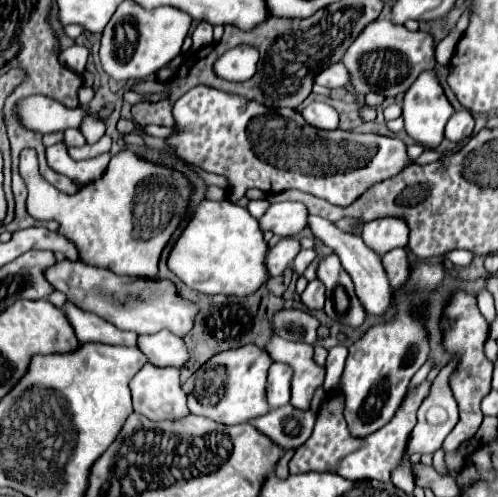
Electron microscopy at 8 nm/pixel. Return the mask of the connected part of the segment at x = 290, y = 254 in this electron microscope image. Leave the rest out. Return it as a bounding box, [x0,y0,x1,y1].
[264,237,300,277]

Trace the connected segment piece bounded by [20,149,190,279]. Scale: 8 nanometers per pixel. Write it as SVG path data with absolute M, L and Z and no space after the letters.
M24 149L20 153L20 175L28 187L28 199L26 209L34 219L54 219L58 221L58 233L64 235L68 241L72 241L78 249L78 257L96 267L106 267L114 273L122 273L128 277L142 277L142 279L154 279L158 273L158 257L162 249L166 247L168 239L172 237L174 229L180 223L180 217L186 211L186 203L190 199L190 185L186 177L174 169L154 165L150 161L144 161L136 157L130 149L122 149L118 155L110 159L110 165L106 173L92 181L90 185L84 185L78 193L66 195L60 193L56 187L52 187L38 171L38 159L36 151Z

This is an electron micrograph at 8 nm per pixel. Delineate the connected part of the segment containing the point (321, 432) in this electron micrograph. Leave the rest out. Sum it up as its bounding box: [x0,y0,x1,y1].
[288,381,428,481]

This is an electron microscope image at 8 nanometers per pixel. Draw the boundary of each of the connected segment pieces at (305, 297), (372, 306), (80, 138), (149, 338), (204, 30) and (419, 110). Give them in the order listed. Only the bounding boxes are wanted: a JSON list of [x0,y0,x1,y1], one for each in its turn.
[[300,279,324,309],[308,215,394,317],[64,129,86,147],[138,331,188,367],[192,23,212,51],[402,71,454,149]]

